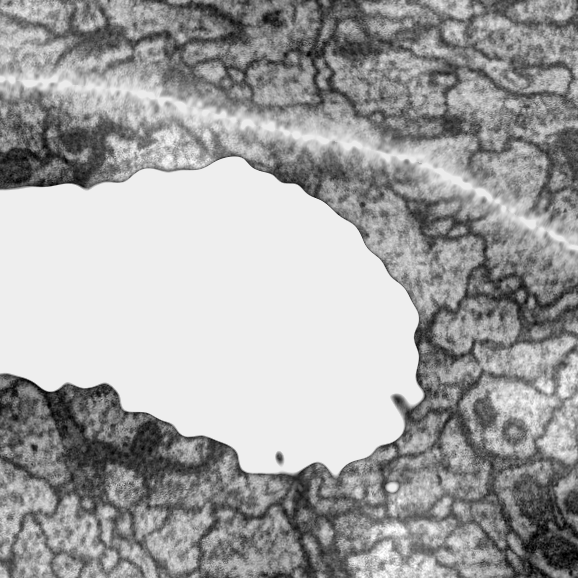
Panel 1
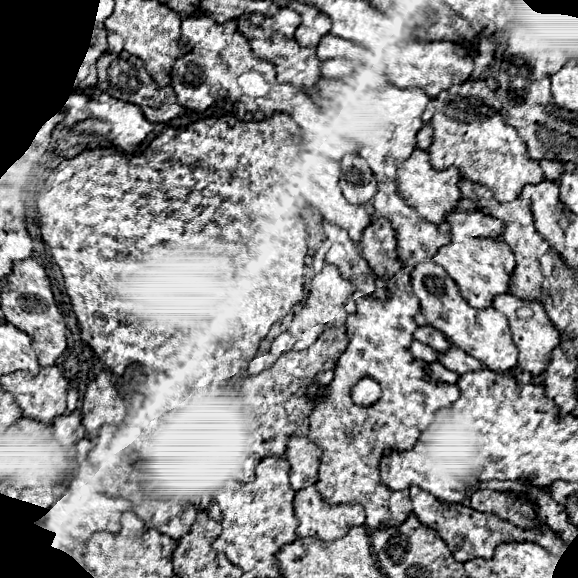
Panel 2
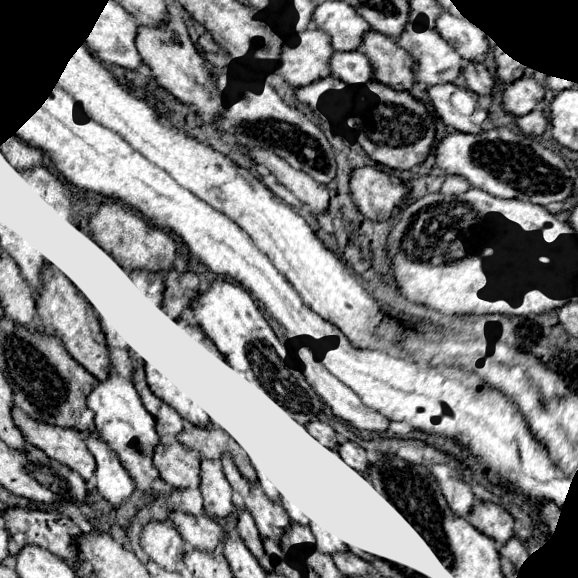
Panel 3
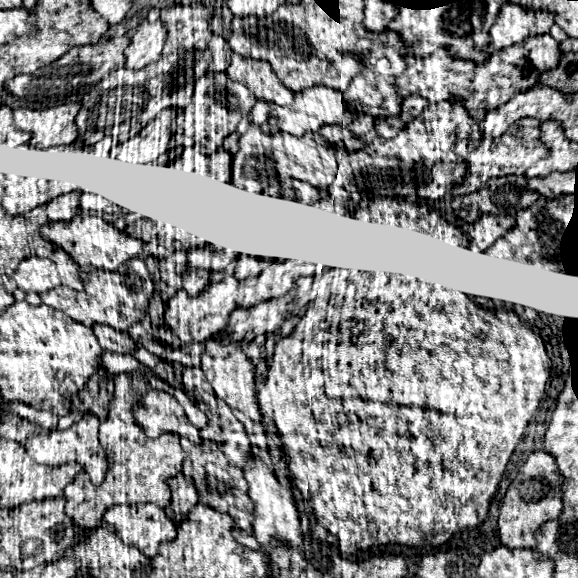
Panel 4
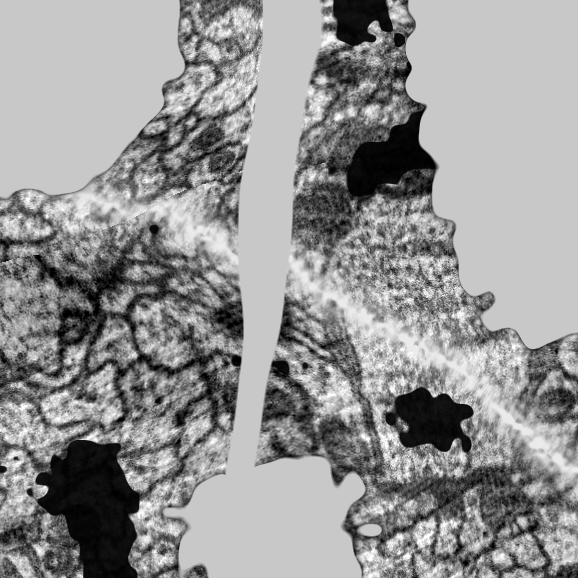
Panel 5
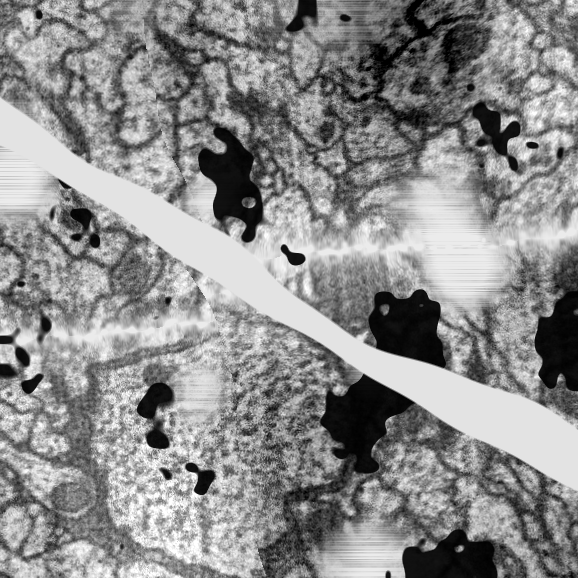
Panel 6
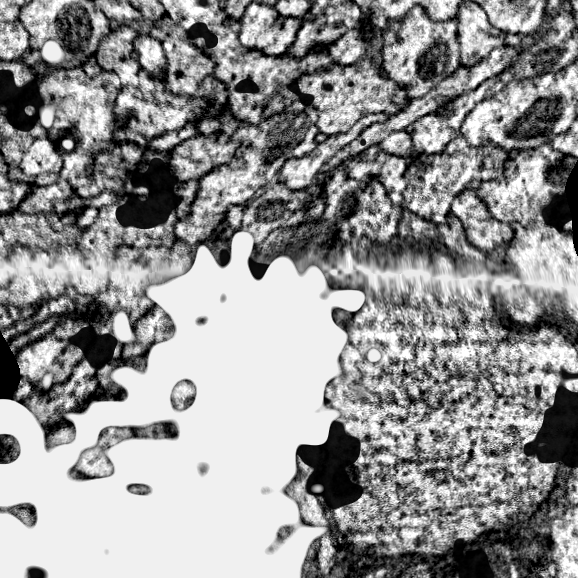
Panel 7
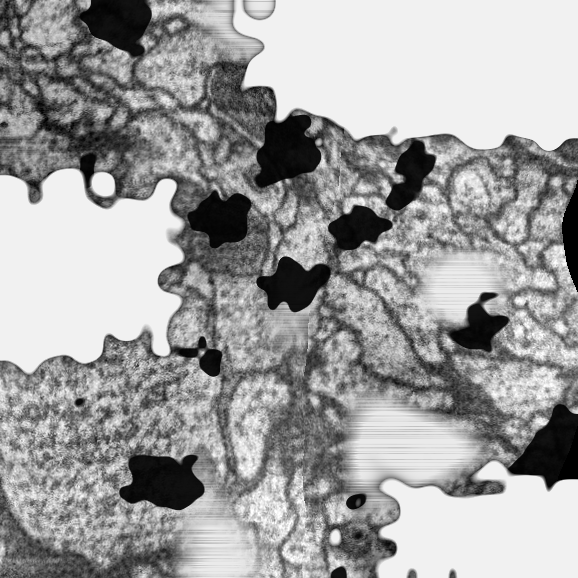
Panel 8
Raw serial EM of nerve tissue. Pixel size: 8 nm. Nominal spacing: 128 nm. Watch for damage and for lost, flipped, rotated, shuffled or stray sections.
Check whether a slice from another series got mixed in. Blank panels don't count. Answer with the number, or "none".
3

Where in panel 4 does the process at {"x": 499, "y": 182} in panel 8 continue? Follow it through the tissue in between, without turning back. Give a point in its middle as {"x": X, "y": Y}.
{"x": 51, "y": 128}

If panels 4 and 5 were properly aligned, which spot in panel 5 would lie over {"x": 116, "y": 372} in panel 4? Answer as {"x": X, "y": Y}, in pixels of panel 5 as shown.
{"x": 128, "y": 305}

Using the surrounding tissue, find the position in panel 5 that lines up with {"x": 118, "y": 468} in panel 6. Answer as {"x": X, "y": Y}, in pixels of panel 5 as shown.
{"x": 463, "y": 461}

